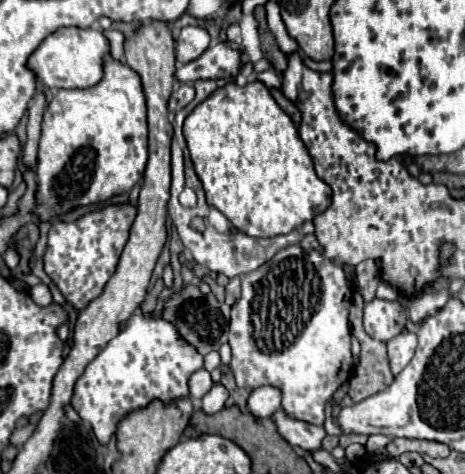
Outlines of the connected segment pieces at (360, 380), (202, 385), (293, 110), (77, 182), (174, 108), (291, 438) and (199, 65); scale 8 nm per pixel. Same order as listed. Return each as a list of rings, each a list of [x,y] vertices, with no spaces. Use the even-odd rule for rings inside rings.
[[[354,292],[352,308],[350,308],[350,328],[352,328],[352,336],[356,336],[362,346],[360,366],[354,370],[348,390],[354,402],[360,402],[372,394],[382,392],[394,380],[394,374],[390,372],[388,366],[386,344],[372,340],[362,328],[362,308],[364,308],[362,296],[360,292]]]
[[[200,368],[196,370],[190,378],[188,378],[188,392],[190,392],[190,398],[194,400],[194,404],[198,404],[202,400],[202,396],[212,388],[212,378],[210,378],[210,372],[206,368]]]
[[[272,90],[272,96],[274,96],[274,100],[278,102],[278,106],[292,118],[292,122],[298,126],[300,124],[300,112],[298,112],[298,108],[280,92],[280,90]]]
[[[110,56],[102,64],[104,76],[96,86],[84,90],[58,90],[50,100],[44,120],[42,136],[38,146],[38,192],[36,192],[36,214],[42,220],[56,222],[60,214],[76,208],[98,204],[114,194],[128,192],[144,174],[148,160],[148,128],[146,128],[146,100],[142,92],[140,76],[128,66]]]
[[[182,84],[172,96],[170,96],[170,102],[168,102],[168,110],[170,112],[178,112],[182,110],[188,102],[194,100],[194,86],[190,84]]]
[[[282,408],[276,410],[272,418],[274,418],[276,428],[282,434],[282,438],[288,444],[298,446],[302,450],[316,450],[316,448],[320,448],[322,438],[326,436],[326,432],[324,432],[322,426],[314,426],[314,424],[308,424],[304,420],[300,422],[300,420],[288,416]]]
[[[214,44],[210,46],[200,58],[184,64],[176,70],[178,82],[196,82],[202,78],[226,78],[234,80],[240,72],[240,50],[232,48],[230,44]]]

